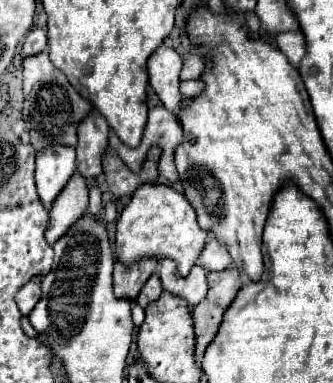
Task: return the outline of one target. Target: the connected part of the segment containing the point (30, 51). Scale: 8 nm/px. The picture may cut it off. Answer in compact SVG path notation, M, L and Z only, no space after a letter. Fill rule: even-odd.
M35 28L31 30L31 34L27 34L25 44L23 44L23 56L33 56L43 52L43 48L47 48L47 30L45 28Z

